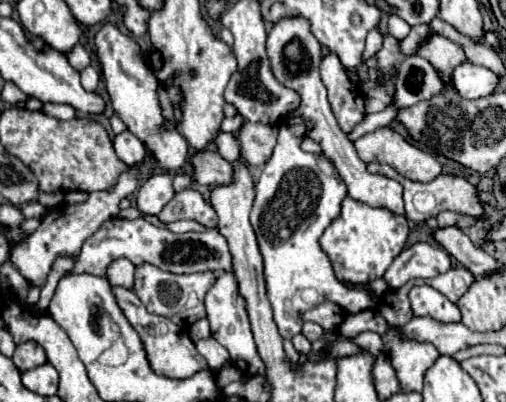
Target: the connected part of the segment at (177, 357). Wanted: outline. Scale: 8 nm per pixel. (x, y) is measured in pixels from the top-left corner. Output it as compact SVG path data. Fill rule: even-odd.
M112 287L112 293L116 293L116 301L118 301L122 313L126 315L128 323L140 335L148 363L150 363L154 373L164 375L164 377L172 377L172 379L186 379L186 377L192 377L194 373L198 373L202 369L208 369L206 359L196 351L196 347L194 347L194 343L188 337L184 327L174 325L172 321L168 321L168 317L158 317L158 315L148 313L146 307L142 305L142 301L136 297L136 293L130 291L130 289Z

